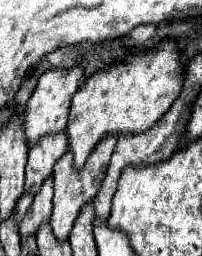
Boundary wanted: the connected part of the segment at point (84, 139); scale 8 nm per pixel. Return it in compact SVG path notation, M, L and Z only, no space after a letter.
M169 40L151 52L127 56L125 62L113 64L87 78L83 88L77 90L71 100L69 120L65 128L69 152L73 154L73 166L83 168L93 148L109 134L125 136L151 128L151 124L169 110L173 100L179 96L181 86L183 68L179 64L179 50Z

